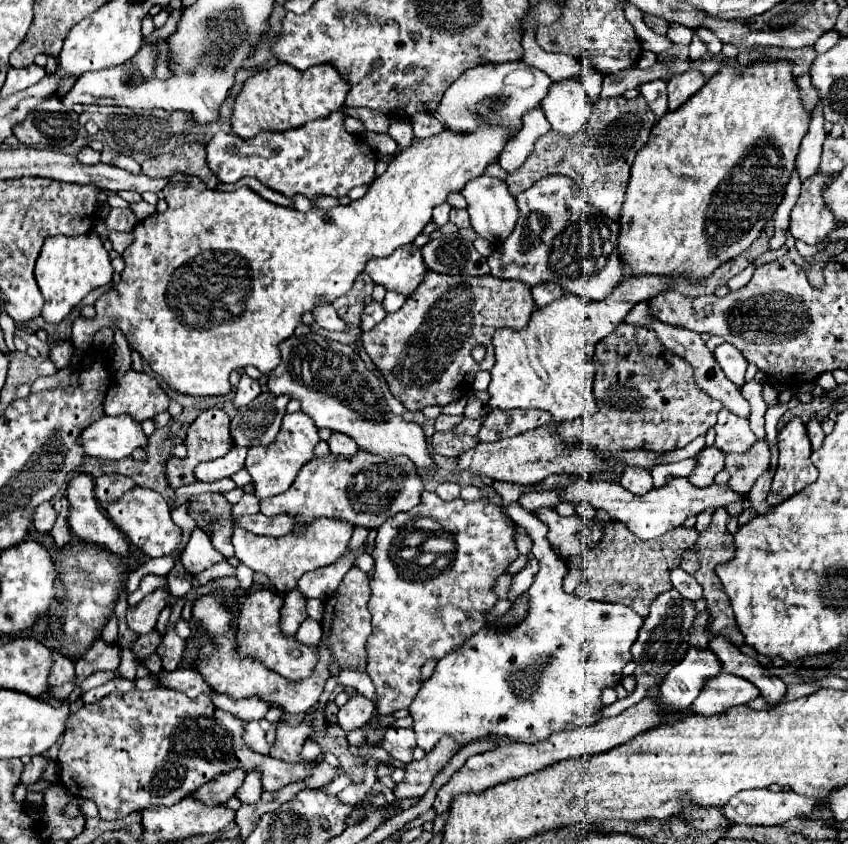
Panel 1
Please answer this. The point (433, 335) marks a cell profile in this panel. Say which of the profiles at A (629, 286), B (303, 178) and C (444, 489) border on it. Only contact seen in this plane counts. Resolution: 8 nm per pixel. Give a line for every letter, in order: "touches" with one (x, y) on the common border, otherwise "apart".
A: touches (509, 330)
B: apart
C: apart

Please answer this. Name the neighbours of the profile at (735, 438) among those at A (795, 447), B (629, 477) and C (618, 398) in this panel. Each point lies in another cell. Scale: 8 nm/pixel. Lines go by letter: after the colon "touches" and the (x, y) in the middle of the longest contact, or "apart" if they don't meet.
A: apart
B: apart
C: touches (717, 417)

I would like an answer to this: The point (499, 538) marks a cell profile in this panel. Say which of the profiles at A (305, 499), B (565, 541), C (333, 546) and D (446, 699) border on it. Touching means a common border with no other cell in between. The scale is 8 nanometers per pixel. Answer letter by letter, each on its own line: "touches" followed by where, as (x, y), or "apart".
A: touches (403, 511)
B: apart
C: apart
D: touches (461, 643)

